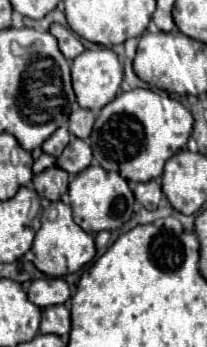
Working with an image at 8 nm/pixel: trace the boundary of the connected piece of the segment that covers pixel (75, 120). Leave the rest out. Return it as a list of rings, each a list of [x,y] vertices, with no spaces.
[[[79,109],[75,113],[71,113],[71,119],[69,119],[69,133],[87,141],[89,139],[89,133],[93,129],[93,123],[95,123],[95,115],[89,111],[89,109]]]

